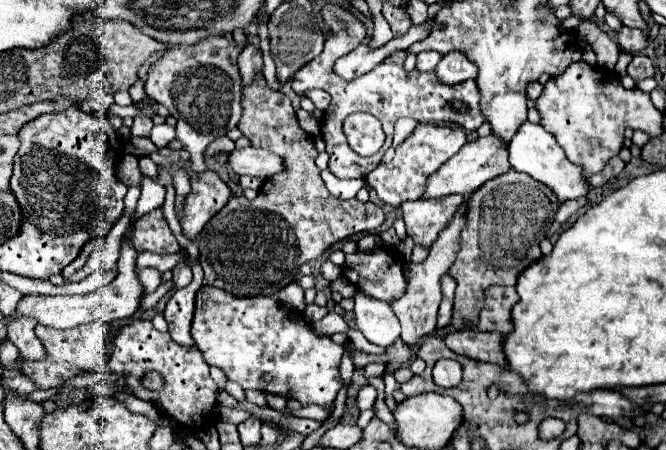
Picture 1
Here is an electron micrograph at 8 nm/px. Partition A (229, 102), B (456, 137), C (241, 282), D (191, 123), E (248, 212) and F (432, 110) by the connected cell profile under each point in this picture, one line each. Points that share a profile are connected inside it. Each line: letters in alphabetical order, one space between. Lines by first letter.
A D
B
C E
F

